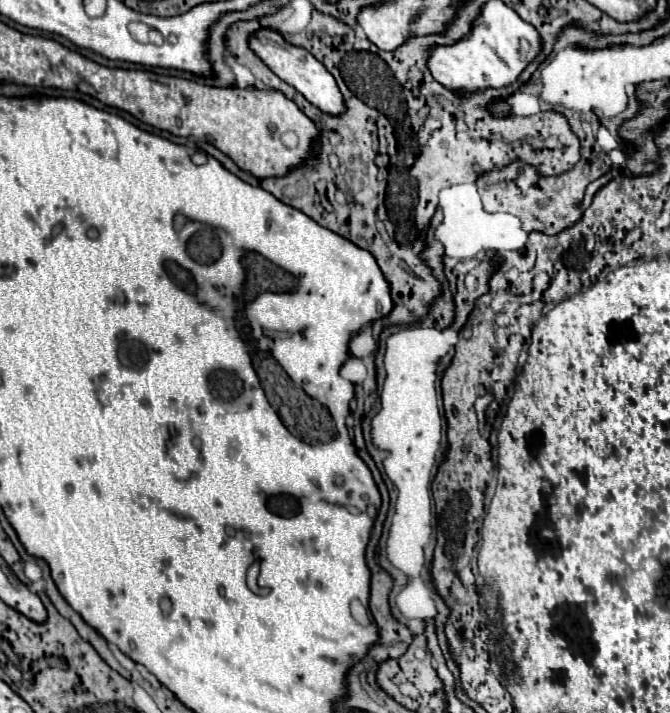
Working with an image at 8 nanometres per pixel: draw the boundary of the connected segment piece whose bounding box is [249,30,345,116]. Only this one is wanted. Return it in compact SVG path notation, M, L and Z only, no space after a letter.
M259 30L255 36L249 40L251 50L287 84L291 84L295 90L299 90L313 106L317 106L321 112L331 114L331 116L341 116L345 112L343 104L343 94L339 92L339 86L335 84L335 78L327 72L327 68L305 48L297 48L289 42L285 42L277 32L273 30Z

